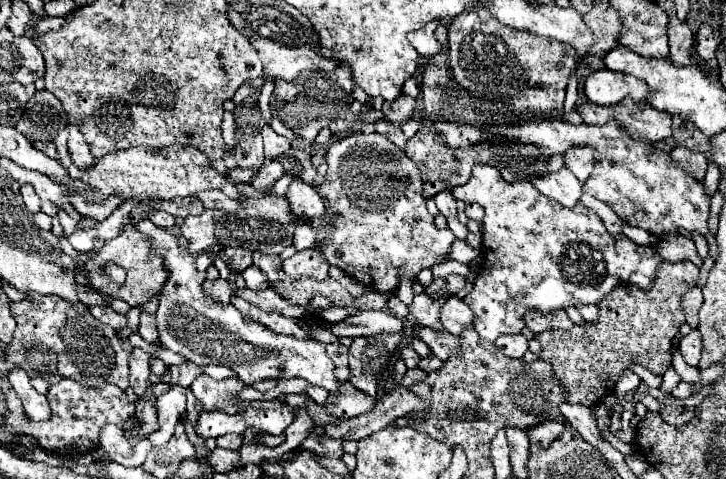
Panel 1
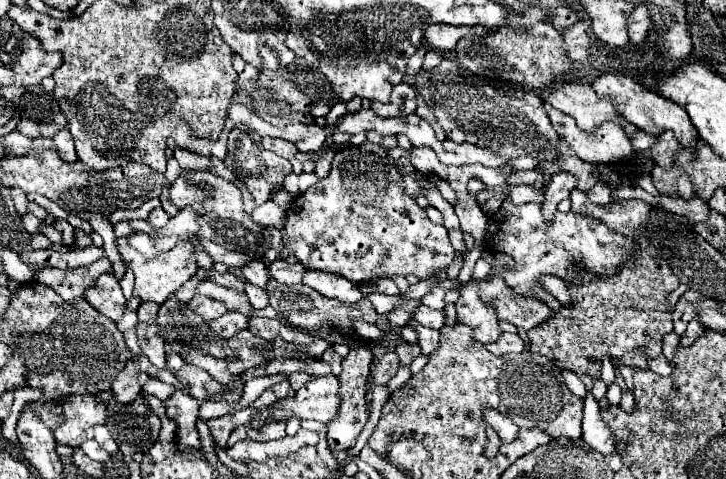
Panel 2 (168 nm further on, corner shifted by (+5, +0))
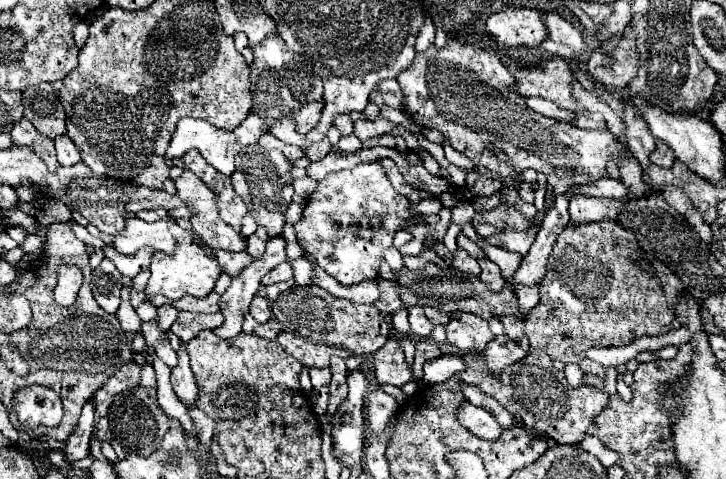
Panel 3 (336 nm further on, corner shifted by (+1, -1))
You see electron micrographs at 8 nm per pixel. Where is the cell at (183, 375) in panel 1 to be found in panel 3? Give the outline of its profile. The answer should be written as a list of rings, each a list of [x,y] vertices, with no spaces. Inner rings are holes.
[[[147,362],[141,366],[139,384],[141,384],[141,386],[147,386],[147,388],[155,388],[155,384],[157,384],[157,380],[155,380],[155,370],[153,370],[153,366],[147,364]]]

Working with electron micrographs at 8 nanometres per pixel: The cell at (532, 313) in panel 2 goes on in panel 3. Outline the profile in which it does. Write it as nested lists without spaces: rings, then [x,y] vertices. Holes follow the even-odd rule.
[[[427,262],[417,270],[409,270],[407,266],[403,266],[401,270],[393,272],[393,280],[399,284],[399,298],[407,308],[409,306],[421,306],[421,308],[433,306],[445,314],[459,310],[459,312],[471,312],[485,320],[503,316],[503,314],[515,314],[515,316],[519,314],[517,298],[509,286],[501,294],[493,294],[487,290],[487,284],[481,282],[481,278],[465,276],[463,272],[451,266],[439,266],[435,262]]]

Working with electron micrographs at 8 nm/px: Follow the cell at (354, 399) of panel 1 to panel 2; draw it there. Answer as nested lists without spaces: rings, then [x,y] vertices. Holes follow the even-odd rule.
[[[335,375],[313,377],[307,385],[303,385],[295,397],[279,399],[271,405],[271,415],[261,419],[255,415],[247,427],[263,429],[271,423],[285,423],[291,417],[299,419],[315,419],[319,423],[329,423],[339,411],[339,379]]]

